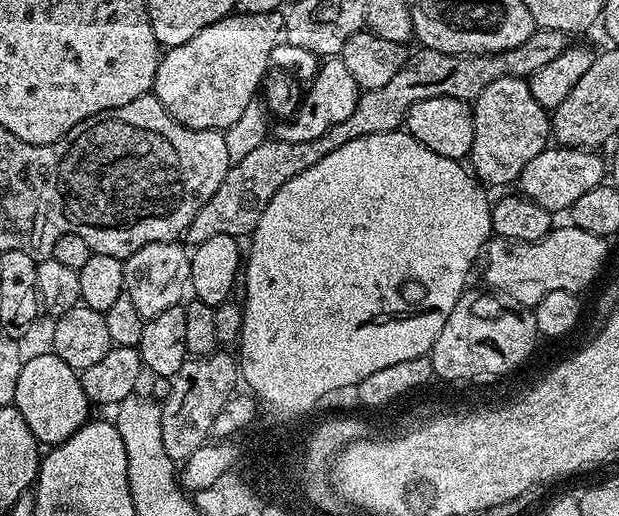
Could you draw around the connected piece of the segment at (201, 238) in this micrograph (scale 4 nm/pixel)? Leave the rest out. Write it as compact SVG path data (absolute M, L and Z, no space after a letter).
M536 28L521 46L513 50L501 50L493 54L477 54L476 56L458 56L445 54L441 50L420 47L419 52L412 51L407 57L405 66L393 74L393 79L385 82L385 86L366 89L360 95L357 106L345 122L337 122L337 126L329 126L325 134L318 138L309 138L309 142L285 142L278 138L268 138L263 144L250 151L248 155L225 174L225 182L217 186L217 194L201 206L201 210L193 218L185 233L188 245L194 246L205 242L205 238L213 238L217 234L247 238L252 235L261 222L261 214L265 206L289 182L289 178L297 178L301 170L309 170L309 166L317 166L321 158L333 154L333 150L341 150L345 142L353 142L369 134L385 134L397 132L404 127L407 112L417 102L425 102L425 98L457 98L473 102L489 86L489 82L497 82L497 78L529 78L541 66L553 62L557 54L569 47L568 33L561 30Z

